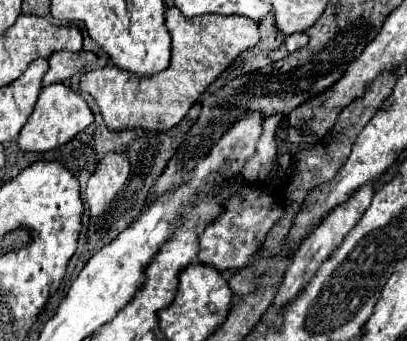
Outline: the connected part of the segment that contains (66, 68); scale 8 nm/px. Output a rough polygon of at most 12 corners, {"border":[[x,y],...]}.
{"border":[[53,52],[43,86],[69,82],[93,52]]}

